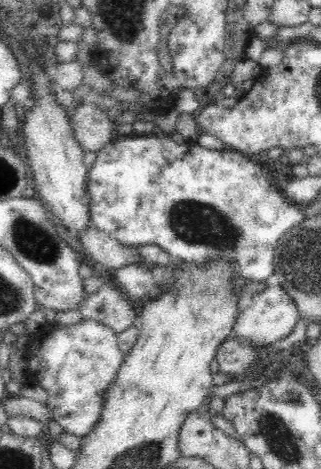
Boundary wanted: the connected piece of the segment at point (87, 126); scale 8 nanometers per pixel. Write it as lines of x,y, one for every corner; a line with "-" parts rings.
81,103
76,108
76,113
72,117
71,126
73,127
73,134
75,140
80,144
82,149
86,152
98,151
105,145
112,142
113,122
108,118
108,112
103,107
98,107
95,103

